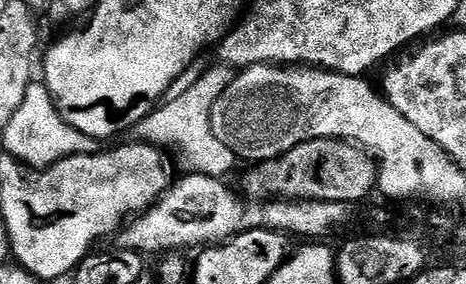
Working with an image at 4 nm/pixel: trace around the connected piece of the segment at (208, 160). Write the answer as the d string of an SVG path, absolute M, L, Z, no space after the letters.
M213 63L201 76L200 80L191 86L179 99L159 105L152 113L140 122L134 129L139 141L147 145L157 145L162 148L175 146L183 159L184 170L193 174L227 177L227 173L237 165L238 159L232 149L224 146L213 134L211 114L220 94L228 89L235 78L235 69L226 63Z

